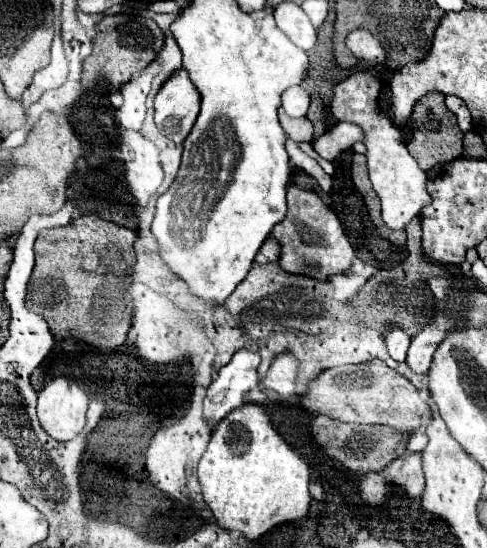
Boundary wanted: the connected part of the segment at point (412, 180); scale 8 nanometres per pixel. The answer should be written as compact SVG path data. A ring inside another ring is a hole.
M357 29L347 35L345 39L347 49L361 61L367 63L367 69L357 71L349 75L347 79L339 81L333 89L333 99L331 99L331 113L337 121L347 121L355 123L363 129L363 143L367 147L367 167L369 167L369 179L373 183L375 193L381 199L383 207L383 221L391 229L405 229L407 223L419 215L419 211L431 201L425 181L427 175L419 169L415 159L407 151L405 143L405 133L401 127L397 127L389 115L379 111L379 93L381 93L381 79L377 77L375 67L385 61L385 51L381 47L381 41L373 37L367 29Z

